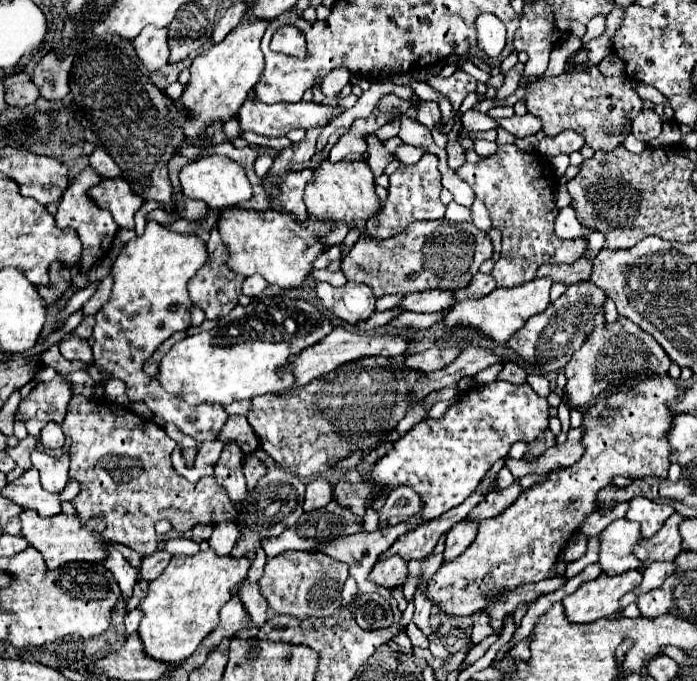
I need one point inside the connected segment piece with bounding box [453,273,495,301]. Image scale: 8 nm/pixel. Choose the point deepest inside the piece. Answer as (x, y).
(482, 284)

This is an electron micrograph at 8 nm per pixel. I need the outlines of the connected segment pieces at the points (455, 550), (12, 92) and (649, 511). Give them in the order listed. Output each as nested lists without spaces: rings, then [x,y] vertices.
[[[461,521],[457,523],[449,533],[447,533],[447,543],[445,543],[445,561],[447,559],[455,559],[455,555],[459,555],[463,549],[469,547],[469,543],[473,543],[475,535],[477,535],[479,525],[475,521]]]
[[[27,81],[27,83],[15,83],[15,85],[9,85],[5,89],[5,101],[7,101],[7,105],[27,107],[27,105],[35,103],[37,99],[39,99],[39,89],[35,89],[35,85],[31,81]]]
[[[633,497],[629,501],[629,511],[627,511],[627,519],[629,521],[637,521],[641,525],[641,535],[643,537],[651,537],[655,535],[655,531],[659,531],[665,521],[673,515],[675,511],[671,511],[669,503],[655,503],[649,501],[645,497]]]

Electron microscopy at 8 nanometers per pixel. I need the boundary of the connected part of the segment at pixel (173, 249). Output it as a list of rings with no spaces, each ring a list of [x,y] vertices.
[[[149,221],[145,233],[131,239],[113,261],[111,297],[99,309],[93,329],[95,367],[125,381],[129,401],[143,401],[157,417],[175,423],[181,433],[193,437],[197,443],[213,441],[229,415],[223,407],[211,407],[205,403],[201,403],[201,407],[187,407],[183,399],[167,395],[163,387],[159,387],[157,379],[143,373],[143,363],[165,339],[191,327],[189,315],[193,303],[187,293],[187,281],[205,265],[205,261],[207,249],[197,235],[179,235],[155,221]]]

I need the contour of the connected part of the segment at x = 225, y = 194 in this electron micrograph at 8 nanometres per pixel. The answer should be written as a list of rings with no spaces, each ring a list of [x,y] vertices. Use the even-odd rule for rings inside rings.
[[[209,155],[185,165],[179,173],[179,181],[183,187],[183,195],[187,195],[189,199],[203,199],[209,205],[209,209],[235,207],[241,201],[249,201],[253,197],[253,189],[245,175],[245,169],[237,161],[221,155]]]

